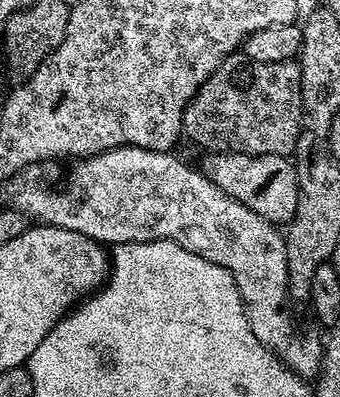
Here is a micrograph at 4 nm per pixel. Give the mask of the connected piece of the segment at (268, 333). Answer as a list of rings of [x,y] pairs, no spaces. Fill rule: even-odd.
[[[118,146],[114,150],[94,154],[90,158],[77,161],[70,174],[68,184],[60,192],[50,191],[50,180],[58,172],[55,163],[34,163],[27,166],[26,182],[38,186],[38,198],[41,198],[41,213],[31,214],[31,219],[46,226],[68,228],[69,231],[88,236],[105,246],[124,243],[175,242],[188,252],[224,268],[234,278],[242,302],[246,306],[246,315],[250,330],[281,360],[290,370],[303,380],[310,380],[322,369],[324,342],[314,334],[305,334],[294,323],[294,314],[290,311],[290,277],[288,276],[288,256],[283,231],[275,223],[264,220],[252,208],[232,200],[212,180],[208,180],[201,169],[189,166],[177,158],[177,153],[164,150],[142,149],[139,146]]]

